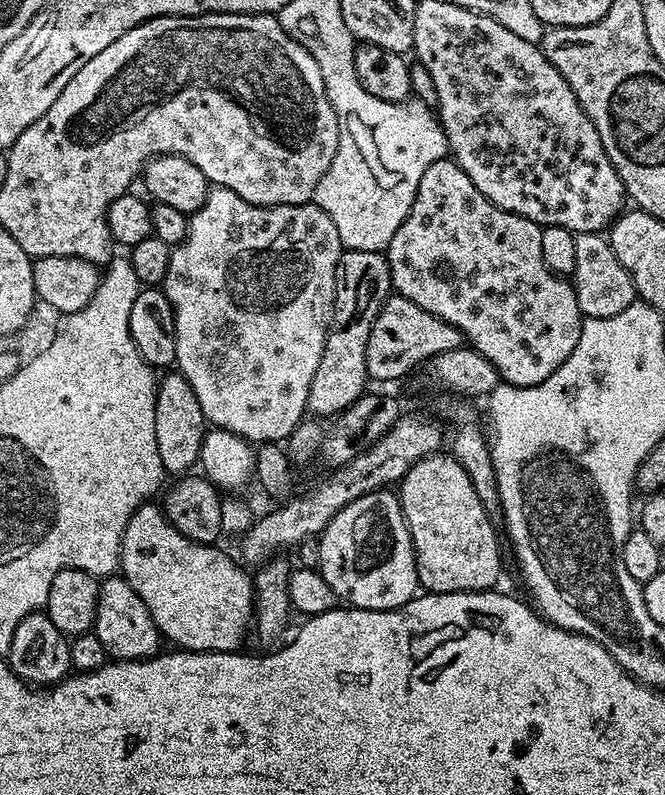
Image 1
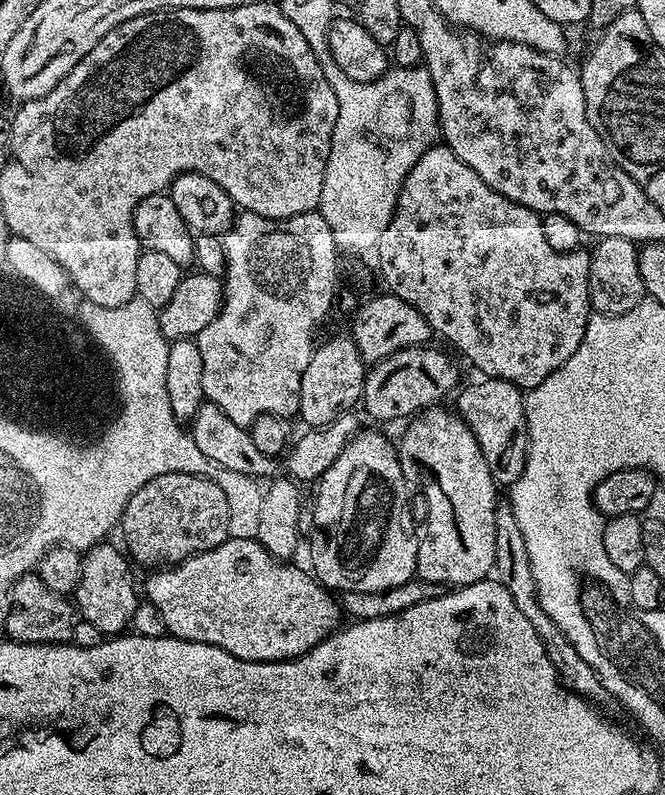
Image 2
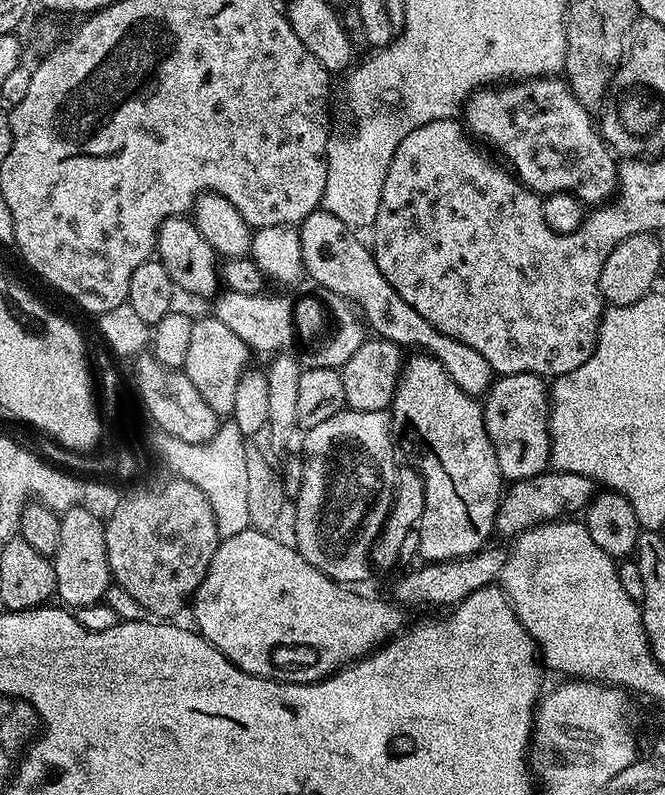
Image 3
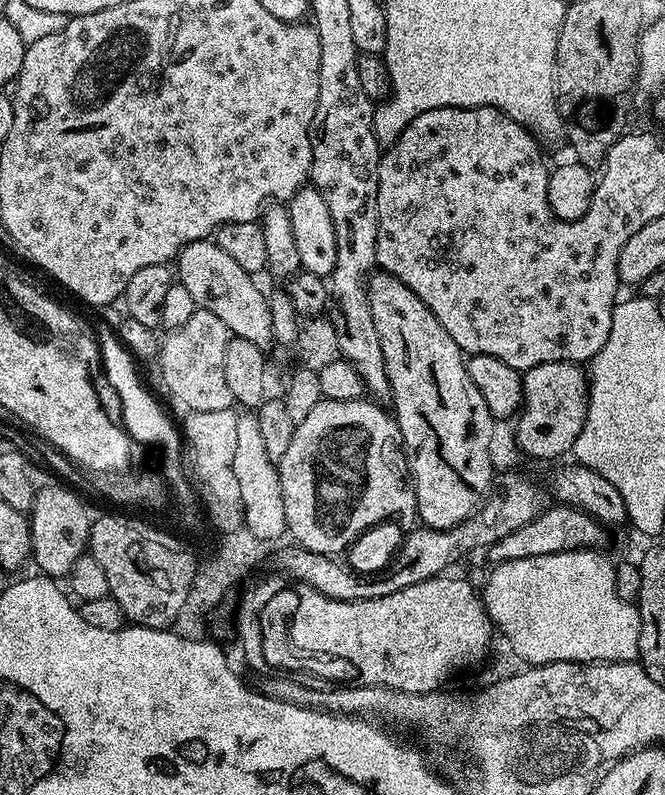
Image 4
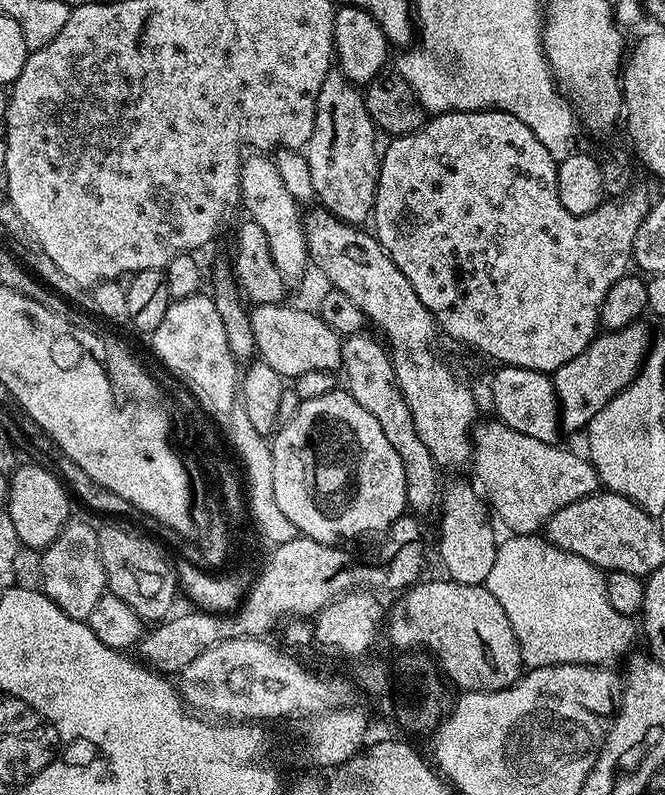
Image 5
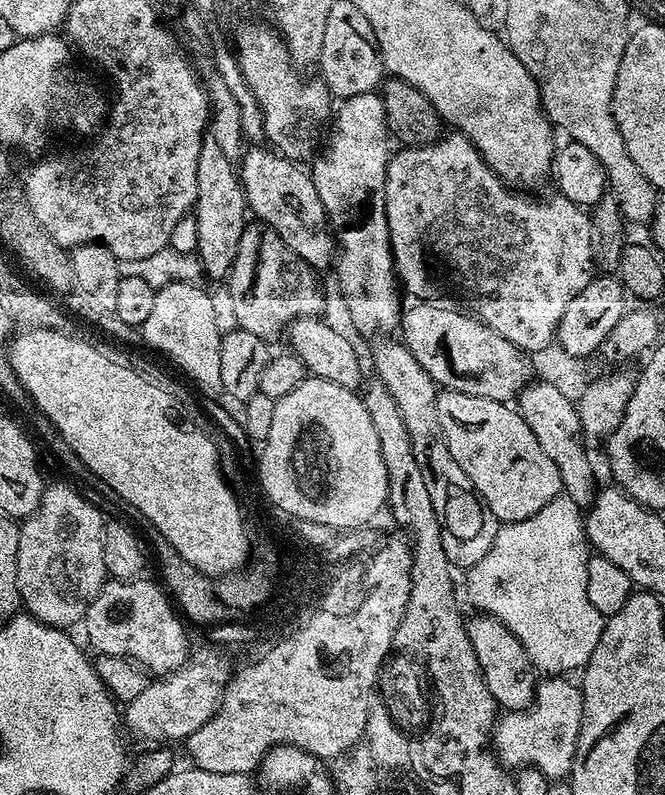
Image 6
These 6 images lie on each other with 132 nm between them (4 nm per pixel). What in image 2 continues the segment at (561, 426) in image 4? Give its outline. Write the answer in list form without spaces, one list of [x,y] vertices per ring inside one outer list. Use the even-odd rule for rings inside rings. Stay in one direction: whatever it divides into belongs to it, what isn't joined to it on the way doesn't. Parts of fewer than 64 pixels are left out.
[[[484,378],[481,381],[481,384],[466,385],[467,383],[465,383],[455,393],[454,408],[470,426],[470,430],[482,450],[482,458],[486,458],[497,485],[510,486],[521,477],[522,470],[528,461],[525,393],[515,384],[505,380]]]

